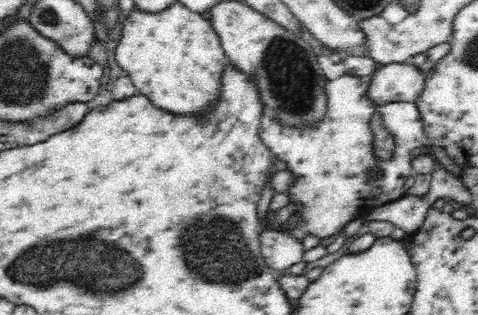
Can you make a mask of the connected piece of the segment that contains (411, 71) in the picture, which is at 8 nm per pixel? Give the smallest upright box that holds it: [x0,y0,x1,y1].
[372,62,428,103]

